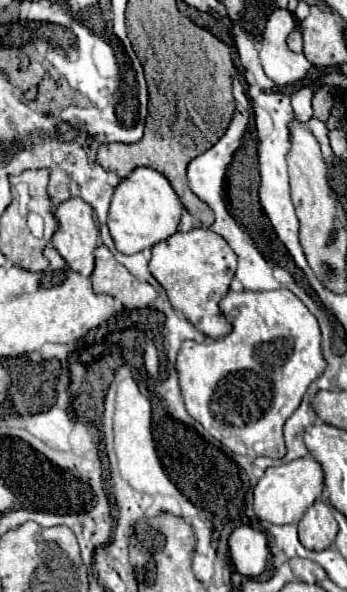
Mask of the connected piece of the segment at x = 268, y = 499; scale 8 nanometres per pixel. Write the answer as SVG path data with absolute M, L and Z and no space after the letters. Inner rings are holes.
M304 456L298 460L292 460L282 466L268 468L264 476L254 486L254 514L258 520L268 524L298 524L304 512L314 504L316 498L320 498L324 490L324 472L320 464L312 456Z

